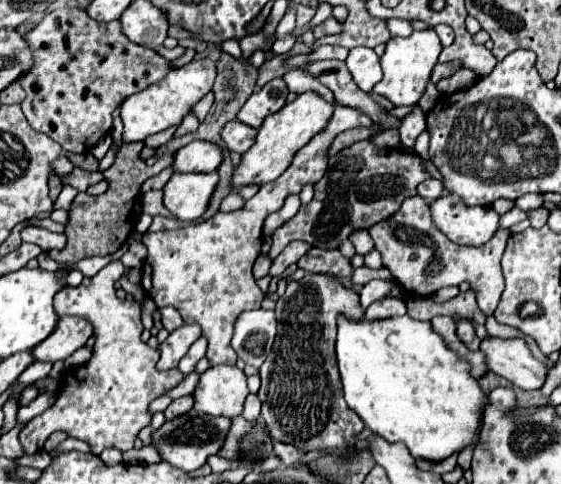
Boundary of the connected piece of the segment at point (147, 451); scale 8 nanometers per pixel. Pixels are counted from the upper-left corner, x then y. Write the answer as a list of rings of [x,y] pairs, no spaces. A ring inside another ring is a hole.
[[[143,446],[143,448],[133,448],[129,452],[123,452],[123,460],[127,464],[155,464],[161,462],[161,456],[157,456],[153,446]]]

